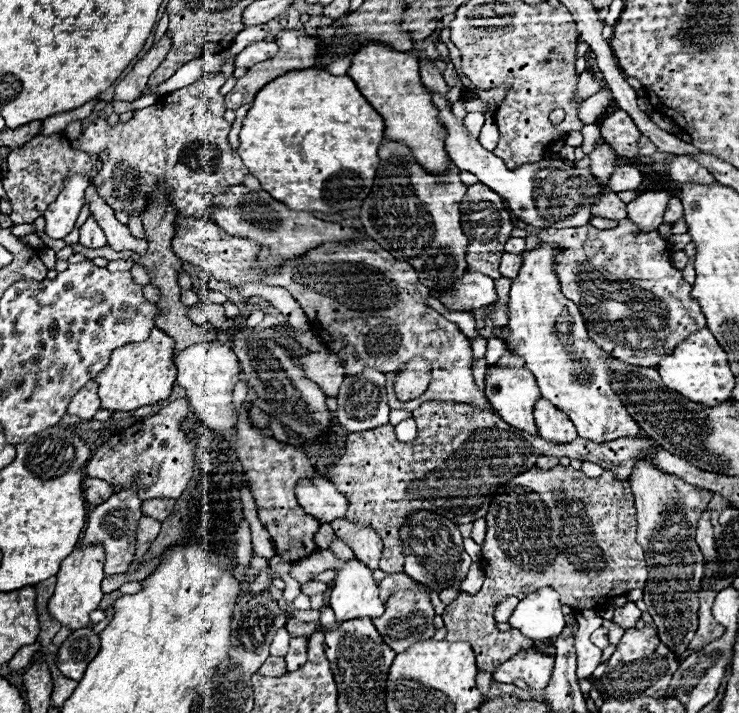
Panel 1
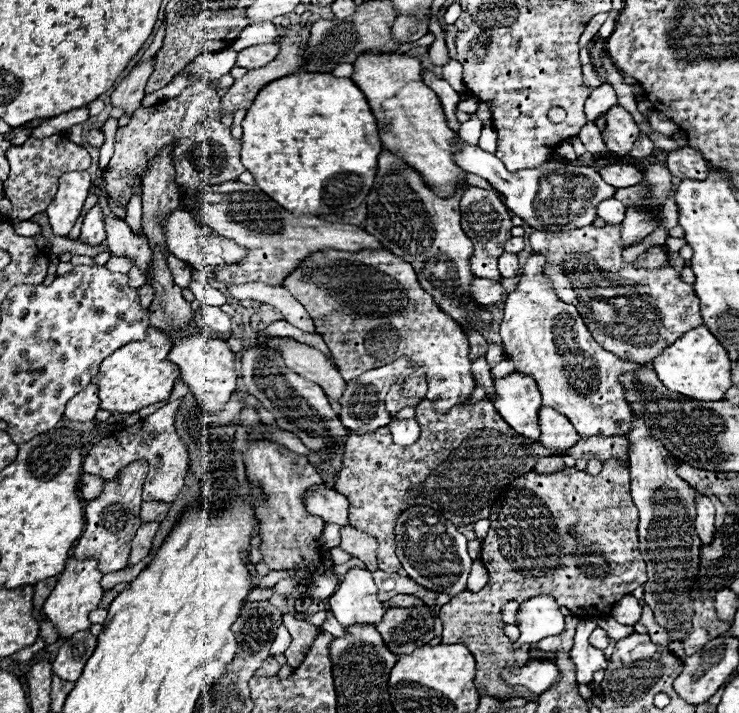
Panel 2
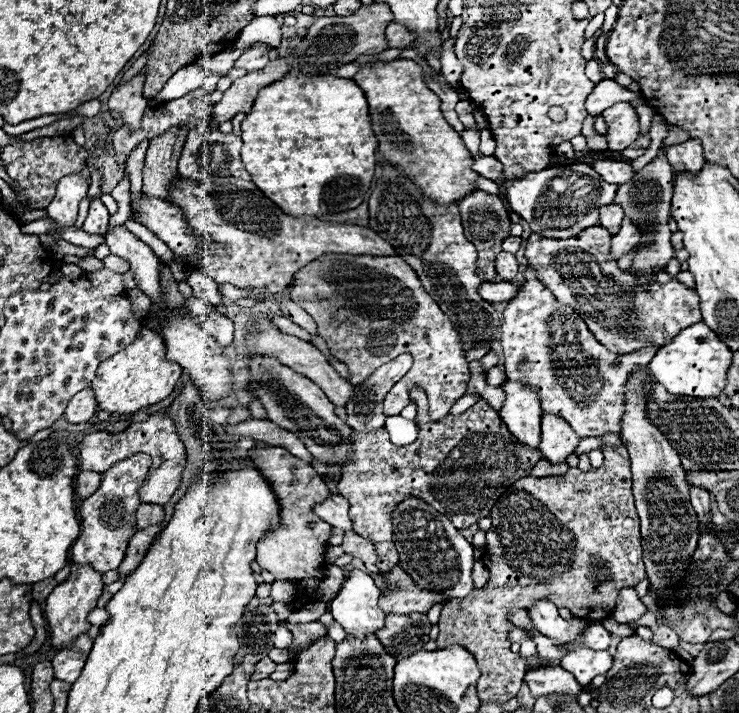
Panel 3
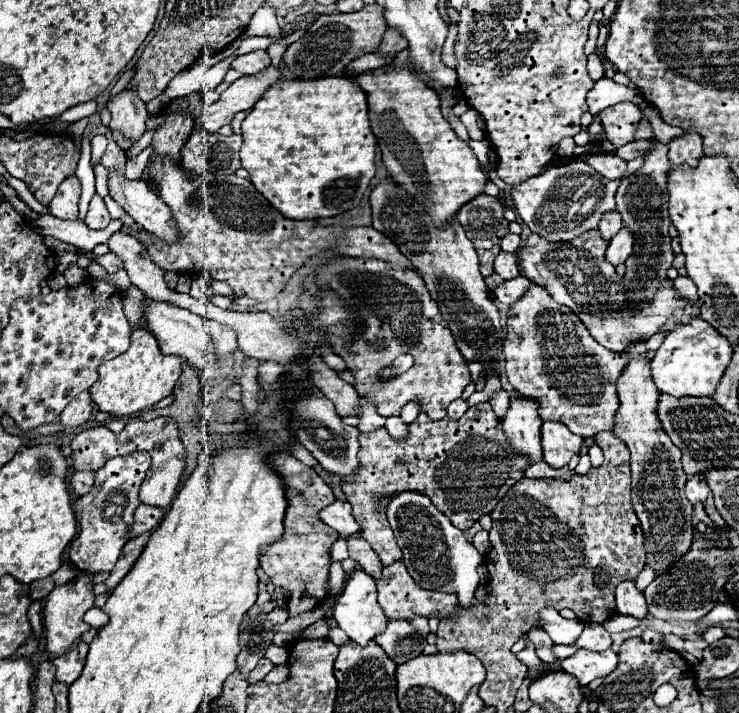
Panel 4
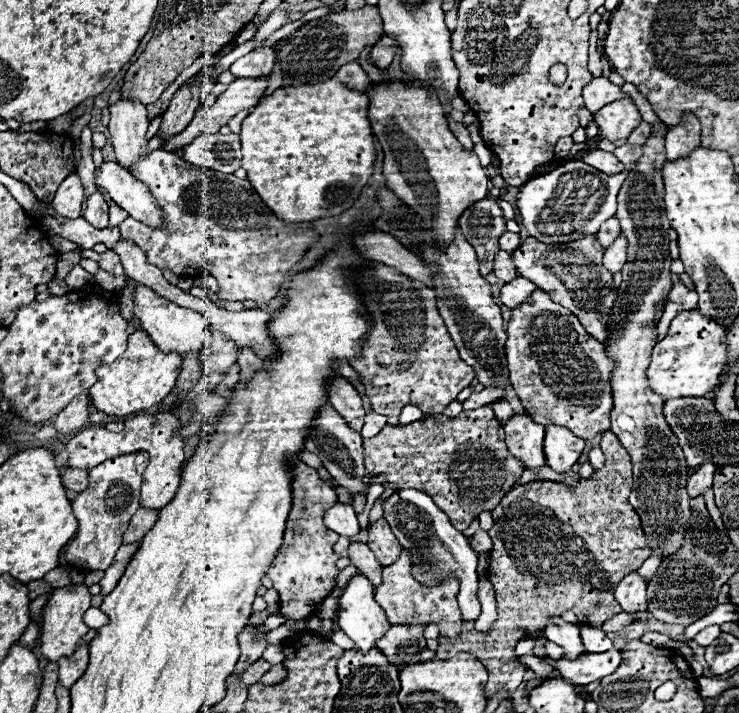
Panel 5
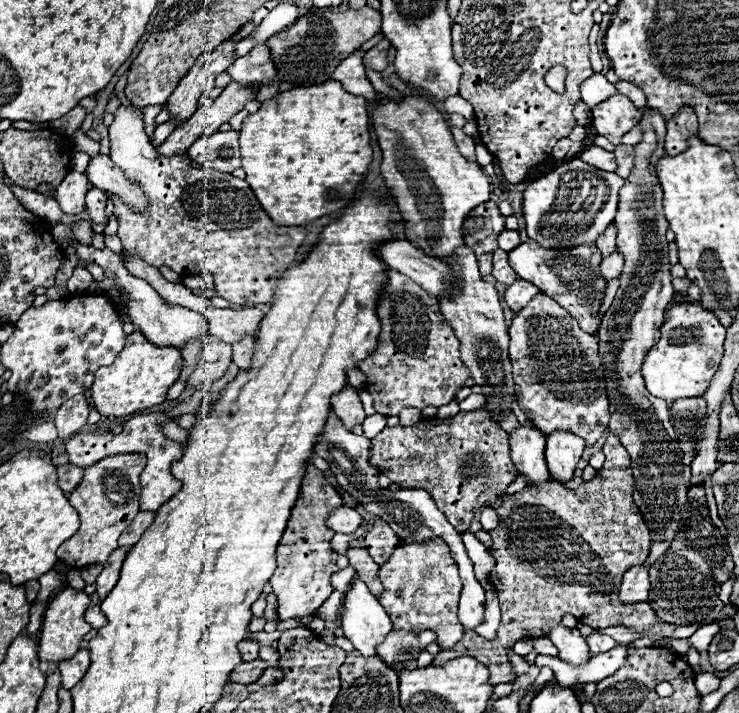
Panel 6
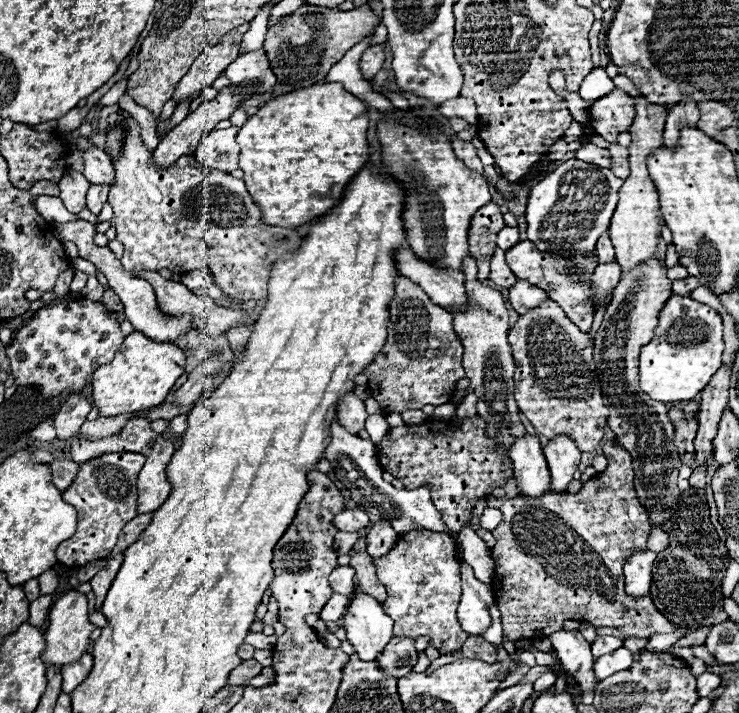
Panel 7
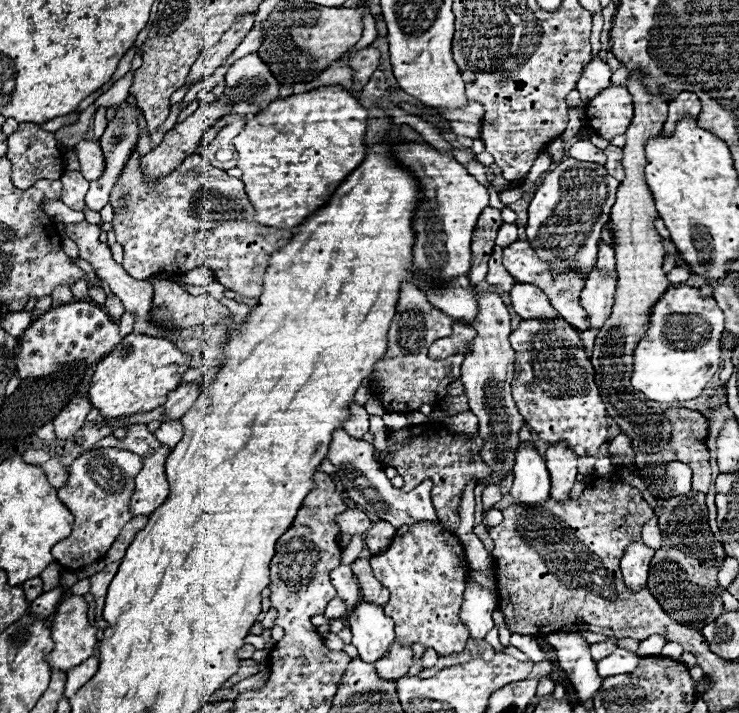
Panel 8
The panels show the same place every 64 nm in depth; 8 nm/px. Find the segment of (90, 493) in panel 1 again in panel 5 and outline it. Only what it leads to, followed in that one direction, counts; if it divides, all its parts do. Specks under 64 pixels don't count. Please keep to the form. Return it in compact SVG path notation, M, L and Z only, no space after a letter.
M66 468L62 474L62 482L64 482L66 490L80 494L82 490L88 488L88 472L80 470L80 468Z

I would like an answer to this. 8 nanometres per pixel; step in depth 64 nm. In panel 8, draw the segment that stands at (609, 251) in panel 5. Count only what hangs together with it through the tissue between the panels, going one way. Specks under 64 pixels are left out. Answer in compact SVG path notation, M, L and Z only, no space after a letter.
M596 266L590 272L586 286L582 290L582 306L590 314L590 328L600 328L604 320L610 316L616 280L616 272L602 272Z

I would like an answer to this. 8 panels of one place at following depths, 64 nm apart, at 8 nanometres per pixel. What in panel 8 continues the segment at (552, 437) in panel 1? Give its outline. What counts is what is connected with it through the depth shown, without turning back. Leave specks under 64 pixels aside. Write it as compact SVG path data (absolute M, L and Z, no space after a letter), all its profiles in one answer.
M568 442L550 444L546 450L546 464L552 478L550 496L556 500L568 500L570 488L576 482L576 460L578 456L572 452Z

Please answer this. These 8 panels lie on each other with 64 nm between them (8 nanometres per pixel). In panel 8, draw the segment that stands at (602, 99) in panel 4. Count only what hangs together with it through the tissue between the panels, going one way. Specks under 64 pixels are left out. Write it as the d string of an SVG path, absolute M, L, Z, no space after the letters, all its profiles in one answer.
M592 58L590 64L582 70L582 76L578 80L576 90L580 92L582 100L590 100L602 90L610 86L610 68L602 58Z

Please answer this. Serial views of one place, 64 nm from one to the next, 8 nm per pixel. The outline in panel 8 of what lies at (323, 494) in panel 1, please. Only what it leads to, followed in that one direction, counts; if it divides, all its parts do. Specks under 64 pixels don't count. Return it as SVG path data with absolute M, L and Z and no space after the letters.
M356 508L356 510L346 510L346 512L338 514L336 524L340 526L340 532L350 534L350 536L354 536L354 534L364 534L364 532L368 532L370 526L372 526L372 522L368 520L368 514L362 512L362 510L358 510L358 508Z

